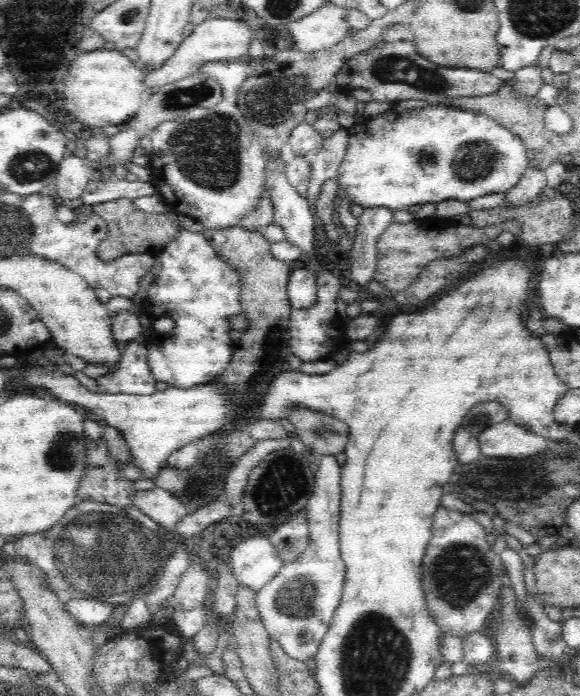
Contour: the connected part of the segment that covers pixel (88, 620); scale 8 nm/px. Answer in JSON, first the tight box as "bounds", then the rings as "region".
{"bounds":[65,598,115,628],"region":[[[74,598],[65,606],[76,623],[88,628],[111,623],[115,614],[114,606],[90,598]]]}

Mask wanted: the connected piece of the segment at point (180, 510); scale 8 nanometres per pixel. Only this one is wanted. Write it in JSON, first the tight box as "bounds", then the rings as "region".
{"bounds":[132,486,188,530],"region":[[[156,486],[152,490],[136,492],[132,505],[154,521],[154,525],[160,530],[174,530],[188,513],[183,502],[170,492]]]}

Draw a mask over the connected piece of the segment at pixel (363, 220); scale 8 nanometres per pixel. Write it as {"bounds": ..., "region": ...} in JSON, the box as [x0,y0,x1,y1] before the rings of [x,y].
{"bounds":[349,207,393,285],"region":[[[384,207],[364,209],[358,219],[357,233],[349,254],[352,280],[368,285],[376,272],[376,236],[380,236],[389,224],[392,224],[393,210]]]}

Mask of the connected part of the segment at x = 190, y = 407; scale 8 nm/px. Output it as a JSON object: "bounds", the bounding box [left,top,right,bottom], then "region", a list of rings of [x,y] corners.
{"bounds":[15,368,232,484],"region":[[[16,368],[15,376],[25,376],[24,384],[28,386],[44,386],[59,400],[71,403],[100,422],[103,426],[112,426],[120,431],[130,451],[129,463],[138,468],[143,479],[156,484],[156,478],[168,468],[169,456],[190,442],[197,442],[204,436],[224,426],[232,420],[232,403],[222,393],[222,387],[214,387],[204,383],[188,390],[168,387],[164,391],[156,391],[150,396],[133,394],[95,393],[73,377],[61,370],[28,371]]]}

